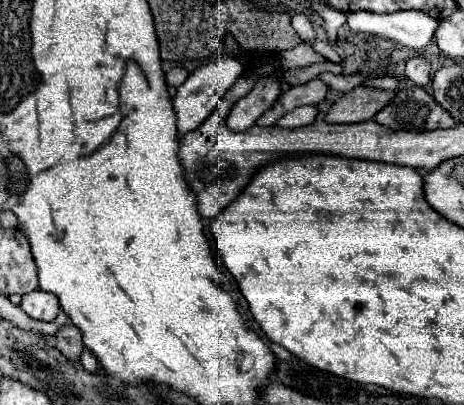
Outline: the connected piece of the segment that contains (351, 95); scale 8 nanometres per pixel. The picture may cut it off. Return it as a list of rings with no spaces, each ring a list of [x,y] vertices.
[[[359,85],[345,93],[339,101],[333,103],[329,113],[325,115],[327,123],[361,123],[373,119],[391,99],[395,91],[373,89]]]

